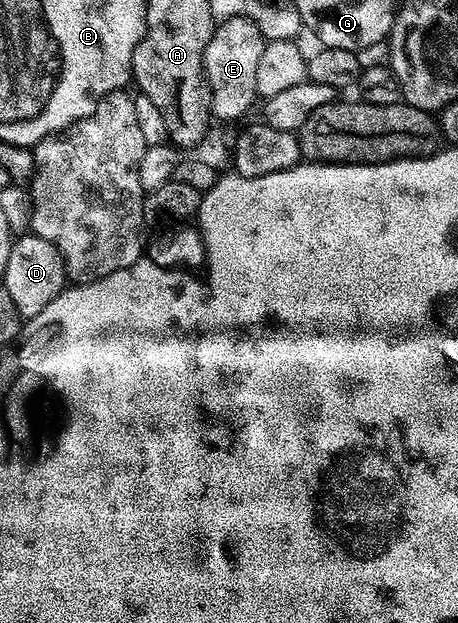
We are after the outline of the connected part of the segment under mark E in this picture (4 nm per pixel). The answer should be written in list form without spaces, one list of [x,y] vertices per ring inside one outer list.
[[[230,16],[216,27],[209,38],[209,46],[205,46],[203,55],[203,74],[207,78],[207,87],[211,93],[211,110],[216,121],[239,120],[257,100],[257,62],[261,62],[264,46],[263,35],[250,16]]]

